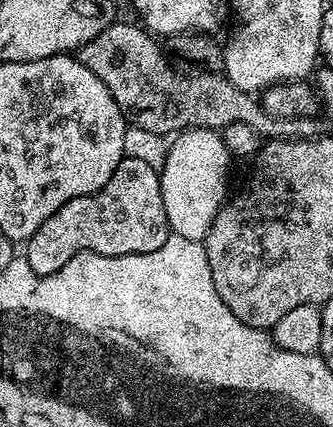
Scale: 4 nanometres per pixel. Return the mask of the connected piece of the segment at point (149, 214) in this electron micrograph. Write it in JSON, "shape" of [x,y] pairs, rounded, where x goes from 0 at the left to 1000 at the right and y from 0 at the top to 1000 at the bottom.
{"shape":[[[375,368],[351,386],[339,415],[303,433],[279,452],[255,461],[219,461],[111,546],[99,546],[93,560],[78,562],[75,604],[81,618],[99,630],[105,644],[144,644],[171,639],[171,630],[195,623],[210,607],[231,602],[246,588],[291,593],[294,597],[432,597],[459,593],[495,574],[495,564],[520,548],[508,518],[495,508],[495,471],[483,461],[483,424],[477,422],[477,400],[462,396],[438,377],[390,372]]]}

